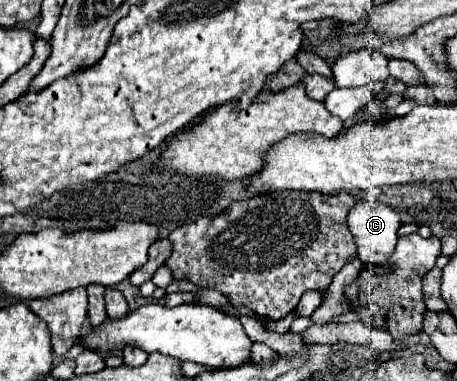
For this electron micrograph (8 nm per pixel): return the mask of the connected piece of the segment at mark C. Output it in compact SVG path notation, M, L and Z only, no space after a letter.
M357 201L357 205L347 215L347 227L349 233L355 239L357 245L357 257L363 265L385 265L391 257L391 251L397 243L397 229L401 227L399 213L385 203L379 201Z

